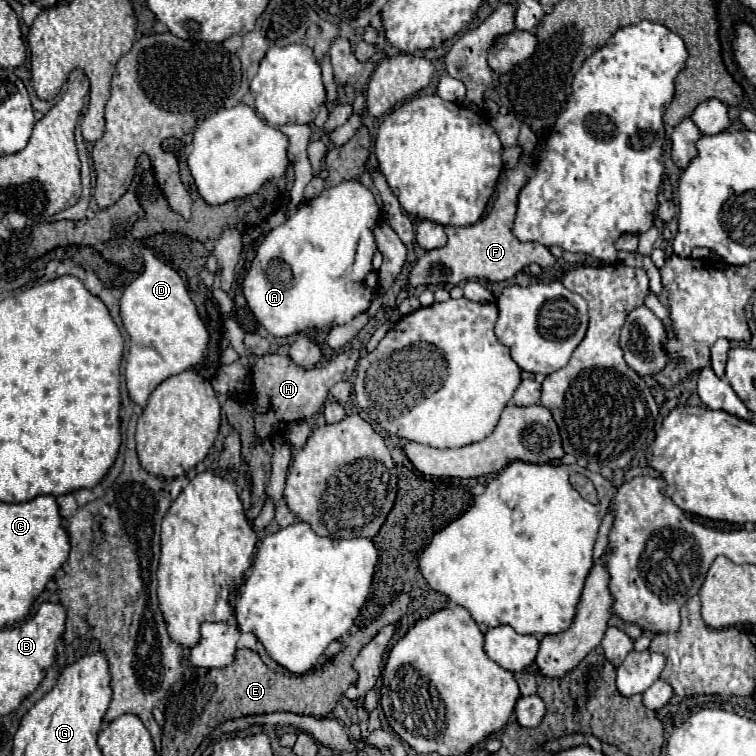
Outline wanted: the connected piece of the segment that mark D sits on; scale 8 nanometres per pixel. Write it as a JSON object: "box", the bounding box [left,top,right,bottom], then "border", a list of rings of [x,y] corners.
{"box":[120,248,210,406],"border":[[[144,248],[142,258],[144,272],[130,286],[126,286],[120,298],[120,314],[124,328],[130,334],[130,350],[126,360],[128,394],[136,404],[146,406],[148,396],[158,384],[204,360],[210,334],[182,276],[172,266],[158,260],[148,248]]]}

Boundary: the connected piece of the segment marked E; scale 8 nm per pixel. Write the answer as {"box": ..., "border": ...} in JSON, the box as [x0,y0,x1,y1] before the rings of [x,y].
{"box":[218,596,408,720],"border":[[[396,596],[392,604],[382,612],[378,620],[368,624],[366,628],[360,628],[354,634],[348,634],[342,640],[342,652],[338,652],[332,660],[328,660],[322,668],[304,672],[300,676],[290,672],[274,672],[270,670],[258,652],[252,652],[250,648],[242,648],[236,652],[236,662],[218,670],[218,692],[228,696],[228,720],[248,716],[248,714],[266,714],[266,712],[296,712],[296,714],[308,714],[316,718],[324,718],[332,712],[344,690],[354,684],[358,678],[352,662],[358,656],[358,652],[390,622],[396,622],[404,610],[406,610],[408,598]]]}

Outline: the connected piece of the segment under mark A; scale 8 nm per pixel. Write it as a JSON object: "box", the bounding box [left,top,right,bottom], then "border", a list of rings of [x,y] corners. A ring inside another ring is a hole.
{"box":[242,180,380,336],"border":[[[344,180],[302,202],[284,224],[268,232],[244,278],[242,292],[256,320],[272,336],[290,336],[310,328],[326,332],[366,312],[378,288],[378,272],[372,268],[372,256],[378,250],[372,226],[378,218],[380,208],[360,180]],[[346,216],[370,218],[358,224],[362,230],[356,240],[354,260],[348,264],[342,256]]]}

